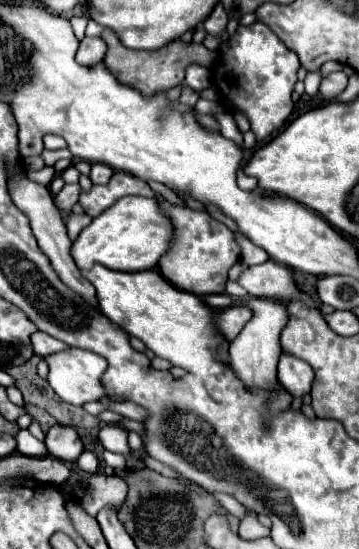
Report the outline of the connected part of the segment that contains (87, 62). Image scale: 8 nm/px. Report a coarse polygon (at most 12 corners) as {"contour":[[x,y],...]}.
{"contour":[[84,38],[76,62],[90,68],[102,62],[106,44],[102,38]]}

